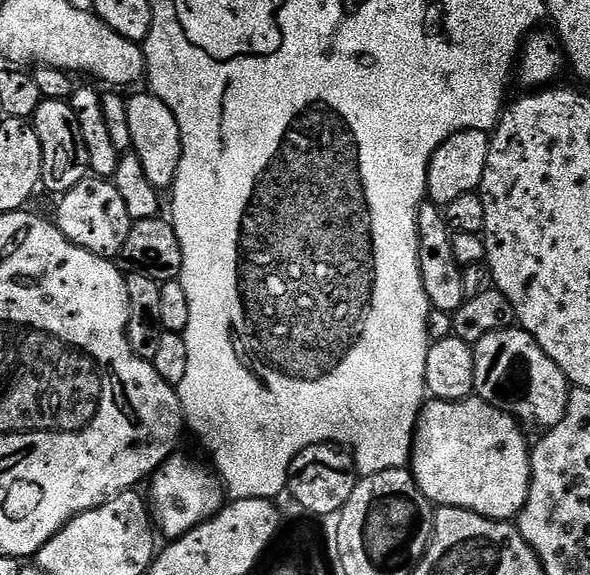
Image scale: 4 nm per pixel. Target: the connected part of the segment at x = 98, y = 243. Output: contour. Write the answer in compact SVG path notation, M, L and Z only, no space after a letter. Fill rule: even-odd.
M86 176L75 188L60 195L55 221L63 236L79 248L97 254L101 258L116 259L131 232L135 219L127 212L119 188L108 178Z

